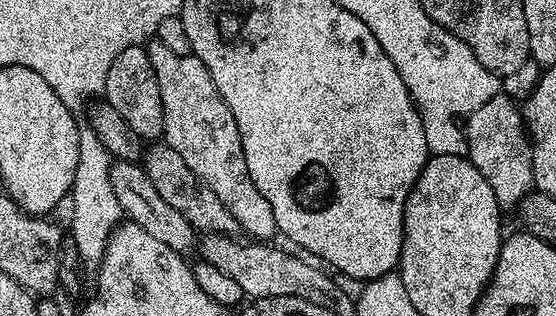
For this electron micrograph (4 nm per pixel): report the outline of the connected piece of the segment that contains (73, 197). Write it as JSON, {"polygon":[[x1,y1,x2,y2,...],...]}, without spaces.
{"polygon":[[90,129,80,130,79,133,79,160,77,173,73,177,73,185,69,196,71,203,71,227,69,234,77,245,77,253,81,257,84,268,98,268,103,260,105,245,109,237,124,218,117,196,113,194,113,181,109,179,113,158,106,151,104,145,97,139]]}

